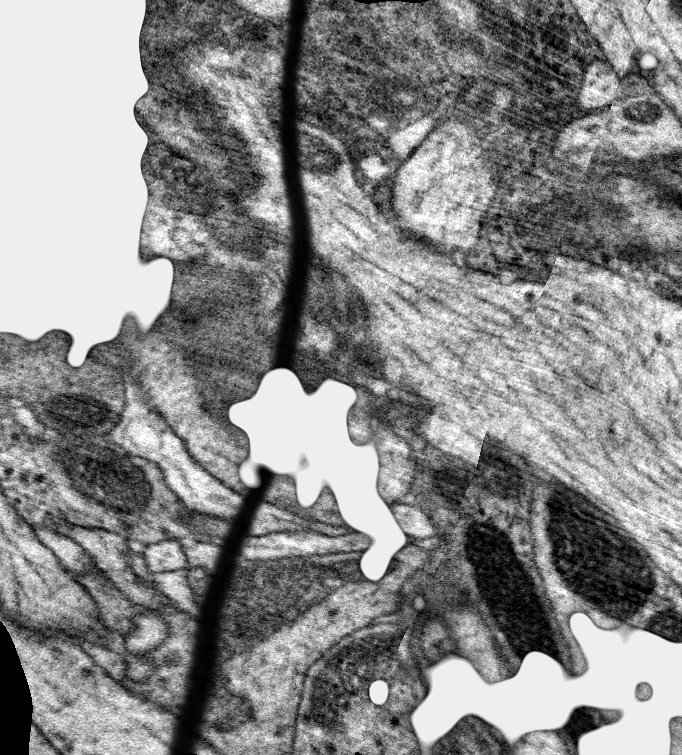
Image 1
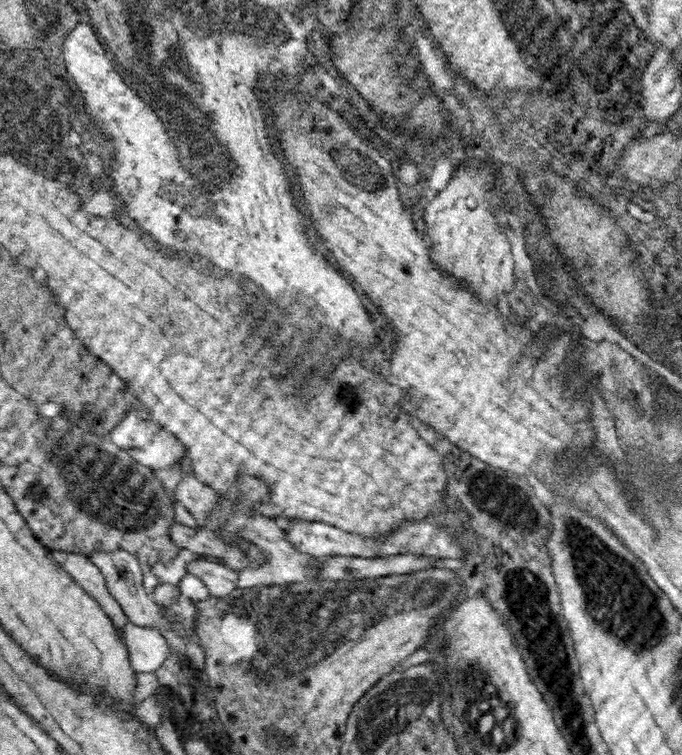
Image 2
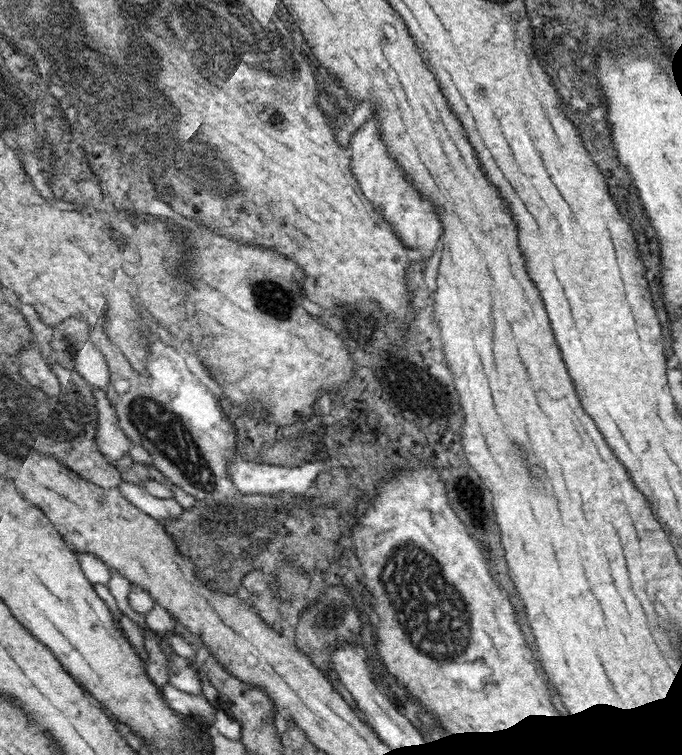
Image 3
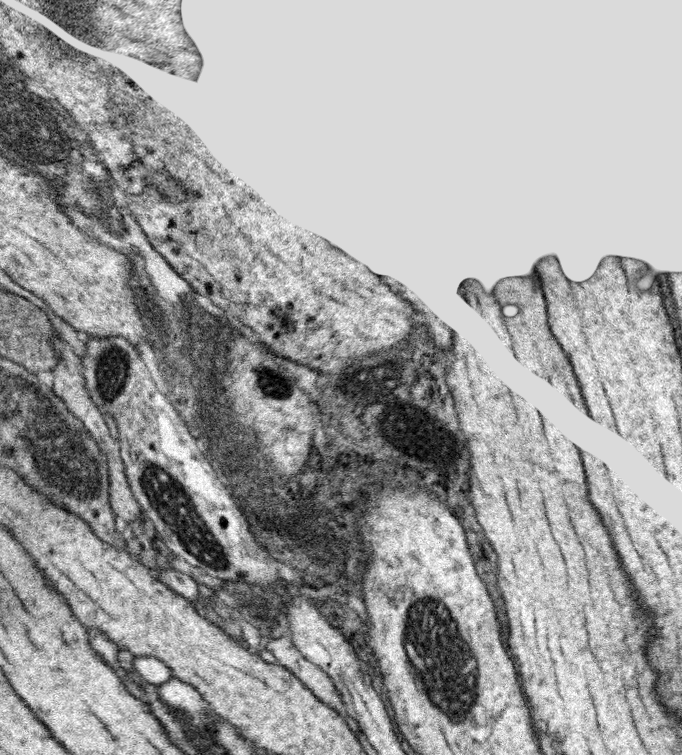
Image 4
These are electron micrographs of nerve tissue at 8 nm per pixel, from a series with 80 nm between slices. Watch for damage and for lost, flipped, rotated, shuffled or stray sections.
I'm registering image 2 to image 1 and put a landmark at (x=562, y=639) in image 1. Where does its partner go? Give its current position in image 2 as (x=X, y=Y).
(x=593, y=695)

